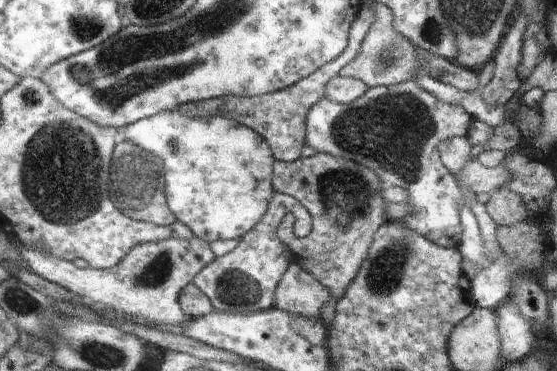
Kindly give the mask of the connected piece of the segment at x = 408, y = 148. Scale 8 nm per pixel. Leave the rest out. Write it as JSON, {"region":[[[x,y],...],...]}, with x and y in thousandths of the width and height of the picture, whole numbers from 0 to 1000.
{"region":[[[724,221],[698,235],[673,232],[661,237],[661,243],[643,261],[637,272],[625,280],[610,280],[596,275],[592,267],[580,261],[551,302],[549,315],[549,367],[548,388],[557,391],[569,410],[580,410],[598,423],[616,426],[621,431],[636,434],[645,445],[662,447],[682,477],[686,493],[693,501],[713,501],[731,512],[732,542],[731,547],[740,558],[740,577],[734,577],[724,596],[740,620],[747,620],[756,633],[761,633],[770,650],[783,655],[797,668],[822,671],[829,642],[829,606],[826,593],[826,561],[835,558],[833,526],[828,520],[826,504],[815,472],[792,439],[790,418],[786,410],[786,391],[801,375],[835,367],[840,350],[842,329],[849,321],[829,288],[817,280],[801,280],[786,270],[779,256],[765,248],[750,232],[747,221]]]}

